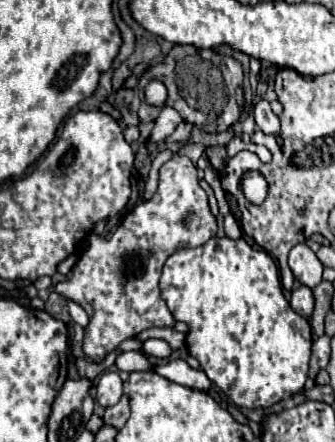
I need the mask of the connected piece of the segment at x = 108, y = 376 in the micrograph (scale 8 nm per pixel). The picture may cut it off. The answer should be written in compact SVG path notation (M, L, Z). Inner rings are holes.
M105 371L99 381L97 381L97 403L103 407L115 405L123 395L123 383L119 373L115 371Z

